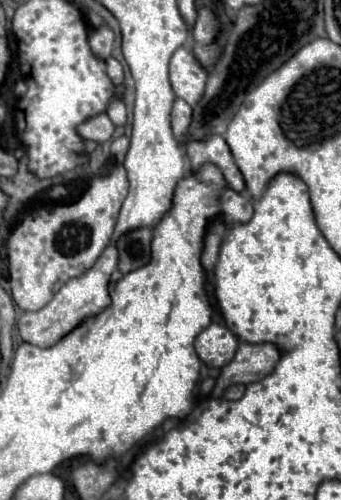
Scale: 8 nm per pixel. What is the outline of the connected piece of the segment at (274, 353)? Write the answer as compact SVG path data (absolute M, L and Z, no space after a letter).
M241 343L233 361L221 369L221 375L235 375L233 383L249 385L253 381L261 381L267 373L271 373L277 361L279 351L275 349L275 345Z

